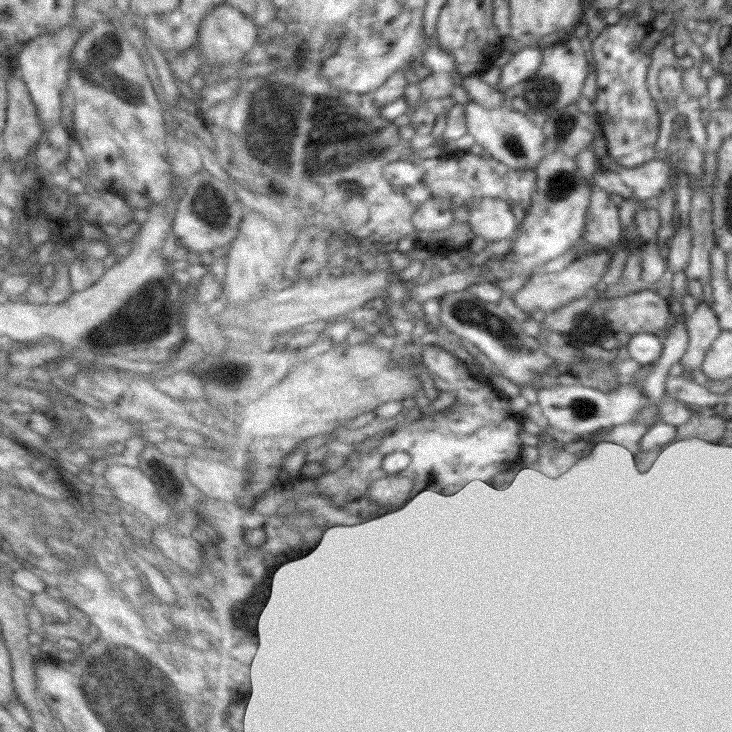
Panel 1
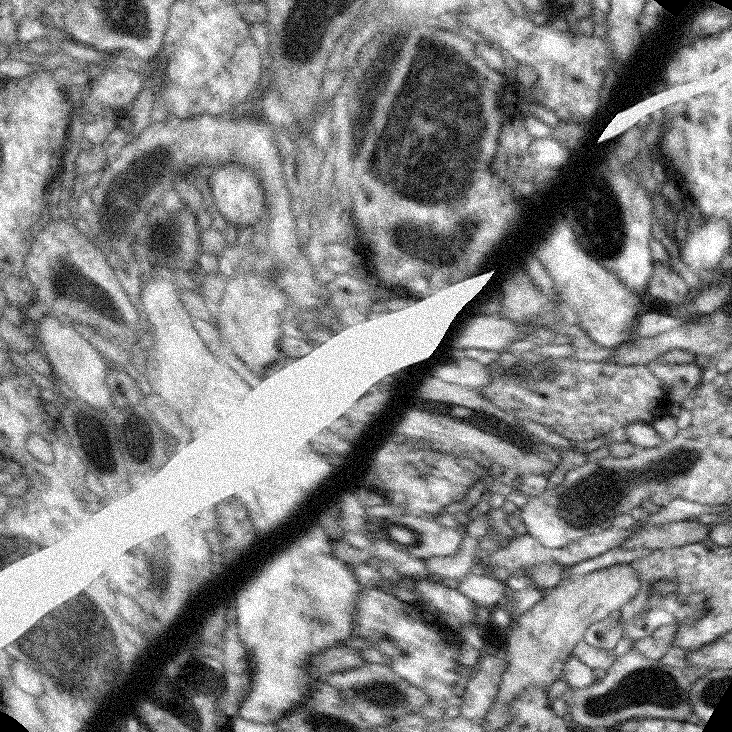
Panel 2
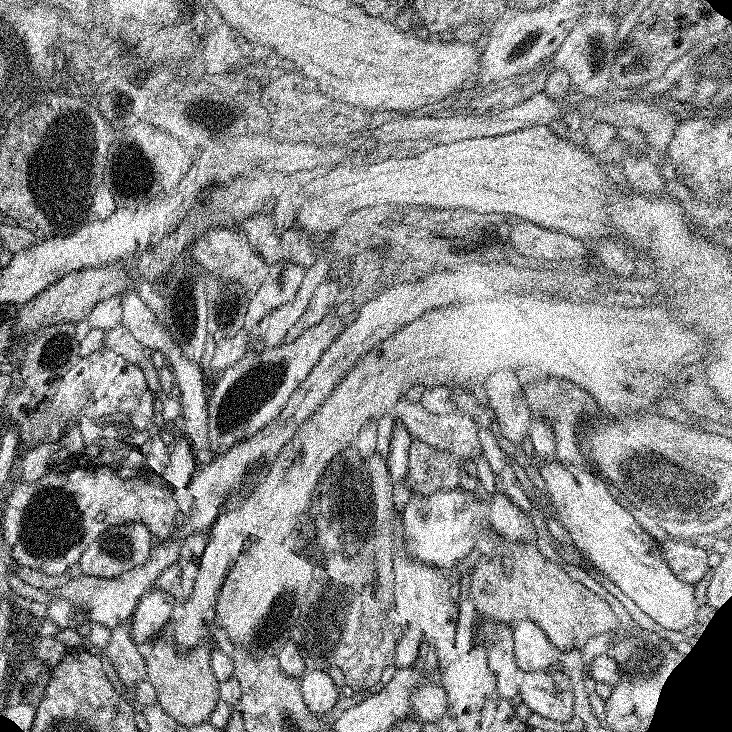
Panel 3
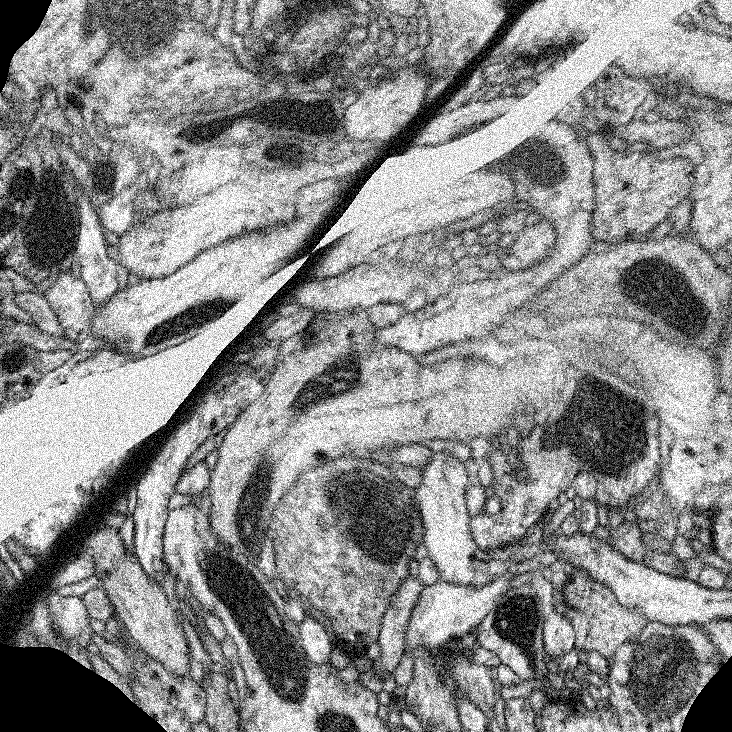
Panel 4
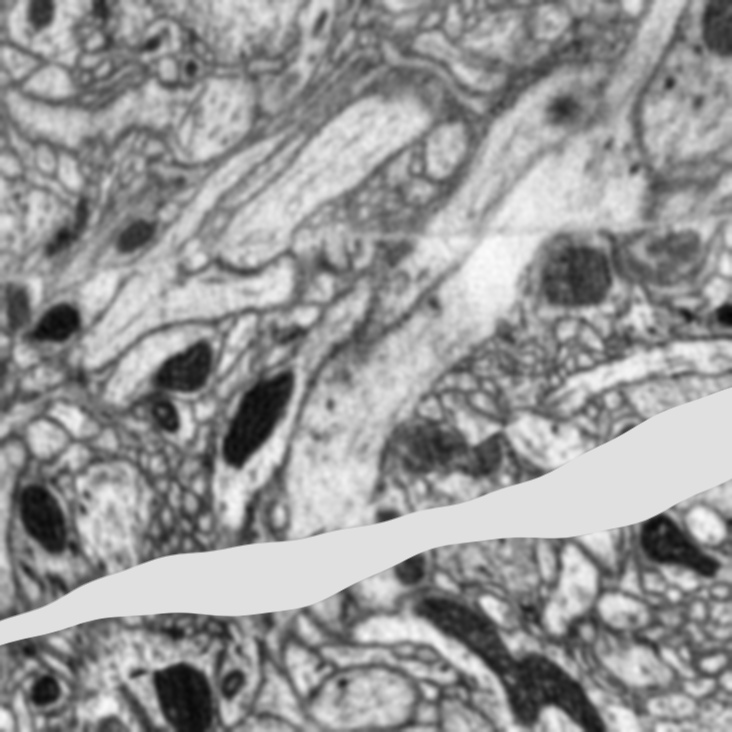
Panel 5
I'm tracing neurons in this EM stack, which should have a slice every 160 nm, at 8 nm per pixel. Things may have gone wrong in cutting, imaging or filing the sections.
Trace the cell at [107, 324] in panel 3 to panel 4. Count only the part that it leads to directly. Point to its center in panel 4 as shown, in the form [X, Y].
[66, 295]

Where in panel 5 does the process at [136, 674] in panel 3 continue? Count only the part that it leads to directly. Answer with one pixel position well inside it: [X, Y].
[276, 698]

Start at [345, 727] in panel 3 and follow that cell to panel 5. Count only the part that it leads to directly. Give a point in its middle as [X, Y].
[578, 576]

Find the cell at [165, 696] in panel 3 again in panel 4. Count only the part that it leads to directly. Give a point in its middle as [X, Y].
[151, 624]

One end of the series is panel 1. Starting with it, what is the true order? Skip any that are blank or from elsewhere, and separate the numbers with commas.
1, 2, 4, 5, 3

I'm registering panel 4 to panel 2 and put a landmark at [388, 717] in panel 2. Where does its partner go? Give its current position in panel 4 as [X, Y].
[13, 364]

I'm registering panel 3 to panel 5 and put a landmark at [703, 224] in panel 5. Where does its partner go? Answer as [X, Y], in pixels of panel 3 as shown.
[706, 477]

